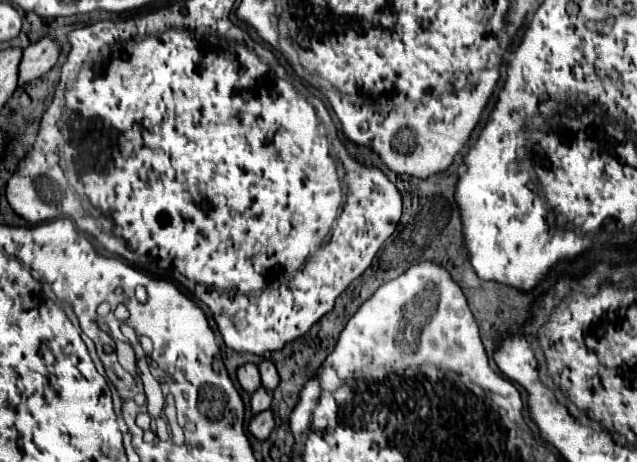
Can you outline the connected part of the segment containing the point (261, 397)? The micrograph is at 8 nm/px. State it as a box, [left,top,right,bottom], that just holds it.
[251,387,273,413]

